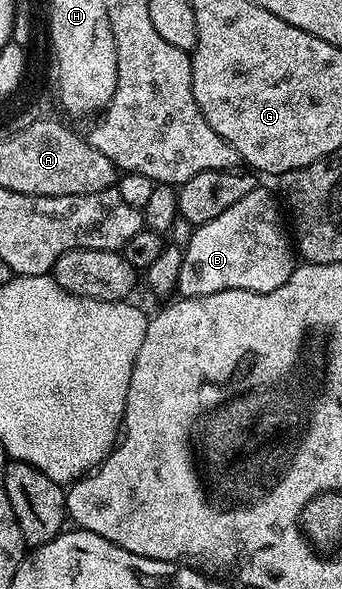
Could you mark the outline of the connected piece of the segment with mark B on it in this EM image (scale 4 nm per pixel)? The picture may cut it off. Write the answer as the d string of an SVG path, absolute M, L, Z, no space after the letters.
M256 186L252 192L245 194L241 202L229 206L222 214L217 214L213 222L205 222L194 229L183 248L183 261L179 275L180 297L208 296L221 290L249 290L250 292L272 292L277 286L285 286L297 267L297 256L293 251L292 241L286 227L278 228L280 205L263 186Z

